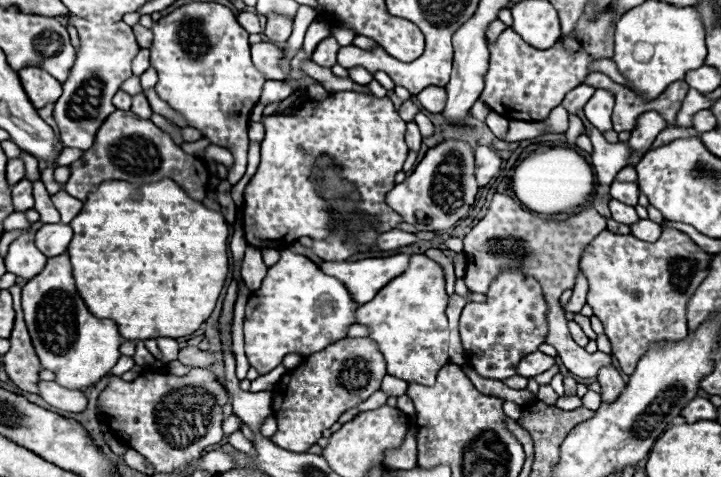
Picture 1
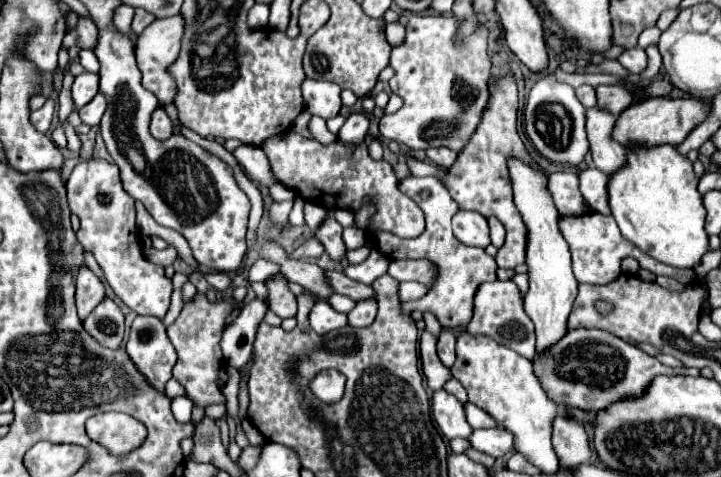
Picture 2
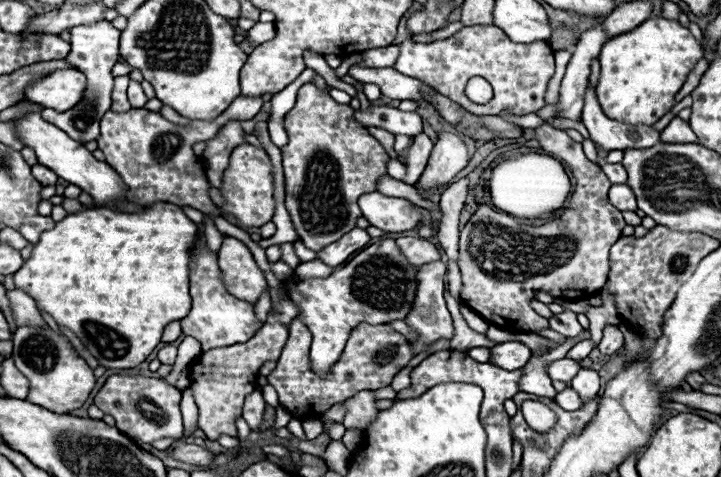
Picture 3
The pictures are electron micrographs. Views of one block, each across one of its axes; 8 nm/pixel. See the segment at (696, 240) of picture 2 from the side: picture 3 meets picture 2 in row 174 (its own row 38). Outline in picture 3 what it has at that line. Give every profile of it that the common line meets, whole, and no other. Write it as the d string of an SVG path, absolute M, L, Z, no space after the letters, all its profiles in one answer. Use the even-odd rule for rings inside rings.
M650 18L648 22L640 24L636 30L628 34L620 34L616 38L606 40L600 50L600 80L596 86L598 102L606 116L624 124L654 124L658 122L670 108L674 106L674 98L680 92L682 84L686 82L688 74L694 70L696 62L704 56L700 42L692 36L688 28L684 28L678 20L664 20L664 18Z

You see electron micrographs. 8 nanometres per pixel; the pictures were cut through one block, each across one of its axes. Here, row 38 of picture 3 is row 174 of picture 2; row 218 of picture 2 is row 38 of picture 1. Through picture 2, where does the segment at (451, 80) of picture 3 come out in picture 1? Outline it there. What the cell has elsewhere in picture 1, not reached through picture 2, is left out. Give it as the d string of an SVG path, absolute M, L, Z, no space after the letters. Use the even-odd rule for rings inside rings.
M590 2L584 8L574 32L562 36L548 50L528 46L512 28L506 28L498 42L490 44L490 68L486 72L486 88L480 94L480 100L510 120L546 120L550 112L560 106L568 90L584 84L588 74L592 74L590 66L594 60L614 56L614 20L616 14L612 6L596 14L596 6Z

